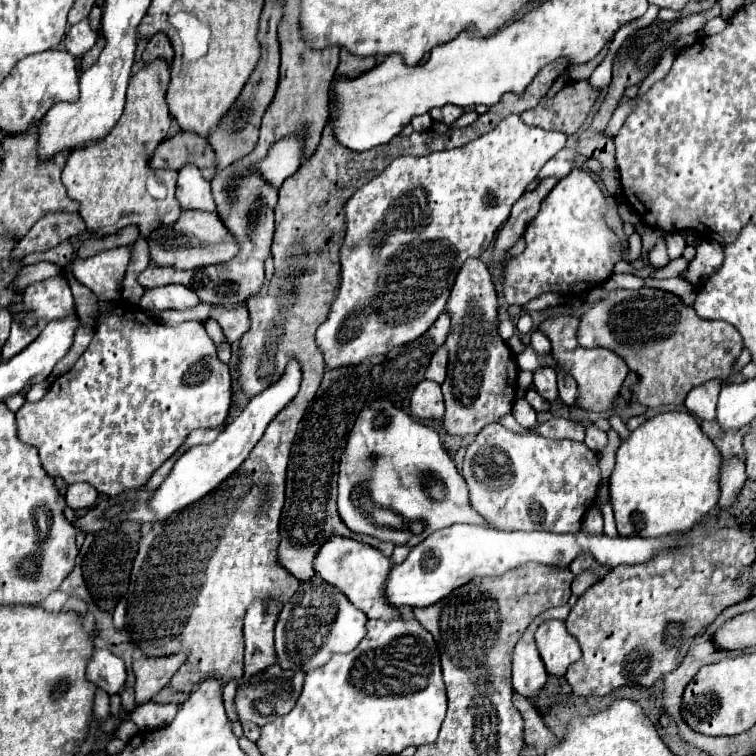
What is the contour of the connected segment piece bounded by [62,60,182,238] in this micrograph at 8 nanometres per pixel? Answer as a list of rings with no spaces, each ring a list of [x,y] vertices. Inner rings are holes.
[[[154,60],[154,62],[146,64],[136,76],[130,78],[124,114],[118,120],[118,124],[112,128],[112,132],[104,140],[98,140],[92,146],[86,146],[82,150],[74,150],[68,156],[68,162],[62,170],[62,182],[68,188],[68,196],[74,202],[78,202],[78,206],[80,206],[78,214],[82,216],[82,220],[86,222],[86,228],[92,234],[108,236],[130,224],[136,224],[142,230],[142,238],[148,238],[152,230],[156,230],[160,226],[168,226],[168,224],[176,222],[176,216],[180,216],[182,210],[174,198],[178,172],[176,170],[156,170],[150,166],[156,146],[166,138],[168,128],[170,128],[170,114],[168,114],[168,104],[166,104],[168,82],[170,82],[168,62]]]

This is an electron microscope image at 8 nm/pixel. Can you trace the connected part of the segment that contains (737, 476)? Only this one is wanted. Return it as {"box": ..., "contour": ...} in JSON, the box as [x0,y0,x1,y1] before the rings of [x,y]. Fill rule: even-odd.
{"box":[718,458,746,508],"contour":[[[730,458],[722,462],[722,496],[718,506],[720,508],[728,508],[736,502],[736,494],[740,492],[740,488],[746,482],[746,472],[744,472],[744,464],[738,458]]]}

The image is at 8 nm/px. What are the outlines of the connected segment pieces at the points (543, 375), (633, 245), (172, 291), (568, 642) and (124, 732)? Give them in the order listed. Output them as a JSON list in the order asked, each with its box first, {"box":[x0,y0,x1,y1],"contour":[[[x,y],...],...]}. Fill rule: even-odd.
[{"box":[534,368,558,402],"contour":[[[542,368],[542,370],[534,372],[534,390],[548,402],[558,400],[556,372],[552,368]]]},{"box":[628,232,640,262],"contour":[[[634,232],[630,238],[628,238],[628,262],[634,262],[636,258],[640,258],[640,236]]]},{"box":[140,284,198,312],"contour":[[[168,284],[162,288],[146,290],[140,302],[144,312],[160,312],[160,310],[188,310],[198,306],[198,296],[180,284]]]},{"box":[536,620,580,676],"contour":[[[548,620],[536,630],[536,646],[540,658],[552,676],[564,676],[572,662],[580,660],[580,646],[572,634],[568,634],[564,622]]]},{"box":[116,718,138,742],"contour":[[[126,718],[124,720],[124,724],[118,728],[118,732],[116,732],[116,736],[120,738],[120,740],[124,740],[124,742],[128,742],[134,734],[138,732],[138,728],[136,728],[136,724],[130,720],[130,718]]]}]

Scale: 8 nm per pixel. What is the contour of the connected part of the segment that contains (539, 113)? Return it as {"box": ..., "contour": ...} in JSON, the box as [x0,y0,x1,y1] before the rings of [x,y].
{"box":[530,80,600,134],"contour":[[[588,80],[570,82],[554,98],[542,98],[540,104],[530,110],[530,124],[574,134],[584,124],[598,96],[600,90],[592,88]]]}

